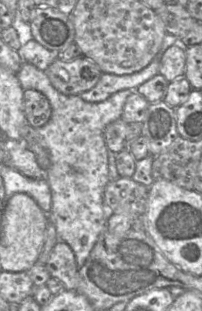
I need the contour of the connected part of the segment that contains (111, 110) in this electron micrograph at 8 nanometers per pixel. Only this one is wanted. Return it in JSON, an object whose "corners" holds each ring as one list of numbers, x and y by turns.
{"corners":[[24,62,17,73,21,87,33,89,43,93,51,105,51,116,48,122,35,128,39,135,39,143,48,151,50,166,46,172,46,180,52,194,51,211,49,219,54,224,58,239,67,243,74,252,78,269,87,260,92,248,100,234,107,229,107,221,110,212,104,203,104,190,110,181,108,170,109,150,105,143,105,127,121,118,123,107,127,97,136,92,136,89,118,91,101,102,87,102,79,95,65,95,56,90,51,84,45,71,38,69,30,63]]}

